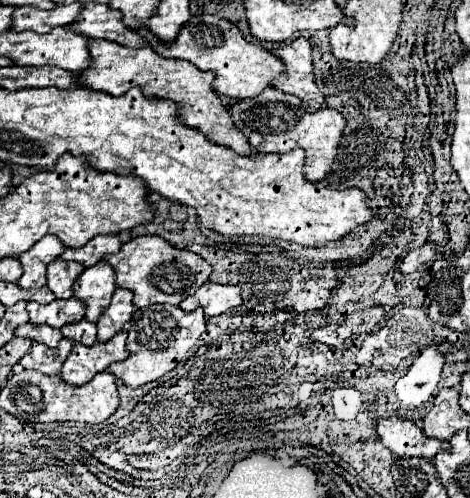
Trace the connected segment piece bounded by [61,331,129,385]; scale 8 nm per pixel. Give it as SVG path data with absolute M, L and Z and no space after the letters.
M121 331L107 343L97 341L91 347L75 343L71 355L63 363L61 379L69 385L89 383L93 379L93 375L97 375L99 371L105 371L113 361L127 359L129 353L125 347L125 339L127 339L127 333Z

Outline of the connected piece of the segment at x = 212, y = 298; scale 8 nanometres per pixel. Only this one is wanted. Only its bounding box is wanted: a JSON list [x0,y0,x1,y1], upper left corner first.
[179,281,241,317]

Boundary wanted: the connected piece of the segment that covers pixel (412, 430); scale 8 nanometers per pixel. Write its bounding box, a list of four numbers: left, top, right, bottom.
[377,417,443,459]

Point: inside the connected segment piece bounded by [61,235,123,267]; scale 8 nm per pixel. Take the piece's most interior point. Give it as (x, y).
(98, 247)

